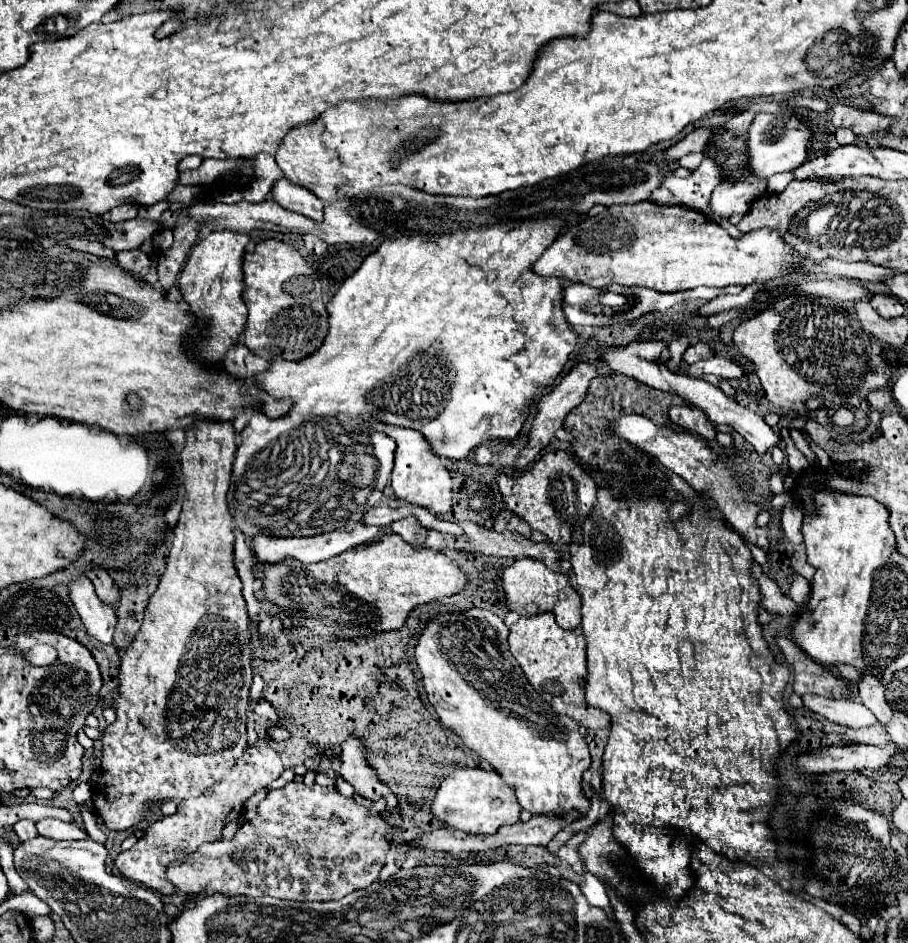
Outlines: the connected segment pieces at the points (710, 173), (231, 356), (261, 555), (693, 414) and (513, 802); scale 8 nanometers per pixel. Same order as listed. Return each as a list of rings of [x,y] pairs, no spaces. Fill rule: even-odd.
[[[705,156],[701,166],[689,174],[689,178],[675,178],[665,176],[663,186],[673,192],[675,204],[707,212],[709,210],[709,198],[717,184],[723,182],[723,166],[715,162],[711,156]]]
[[[239,342],[235,348],[231,348],[231,350],[225,354],[223,368],[225,368],[225,372],[229,372],[229,376],[235,376],[235,378],[239,378],[239,380],[245,378],[245,372],[247,372],[247,370],[245,370],[243,358],[245,358],[247,352],[249,352],[249,350],[245,348],[245,344]]]
[[[355,522],[355,524],[347,524],[339,530],[333,530],[333,532],[327,532],[327,534],[317,534],[317,536],[309,536],[309,538],[271,538],[271,536],[257,536],[253,540],[253,552],[257,554],[257,560],[259,562],[279,562],[283,558],[295,558],[299,562],[321,562],[321,560],[329,560],[333,556],[339,556],[341,552],[353,548],[353,546],[359,546],[359,544],[365,544],[365,542],[373,542],[379,534],[381,534],[383,528],[373,528],[369,524],[363,524],[363,522]]]
[[[671,406],[669,416],[673,420],[673,424],[681,426],[685,432],[703,436],[703,440],[713,442],[715,440],[715,426],[707,420],[707,416],[703,412],[699,412],[699,408],[695,406]]]
[[[457,768],[451,776],[445,776],[431,804],[431,814],[439,822],[471,834],[495,834],[501,826],[519,822],[519,812],[521,808],[511,786],[507,786],[497,772],[481,768]]]

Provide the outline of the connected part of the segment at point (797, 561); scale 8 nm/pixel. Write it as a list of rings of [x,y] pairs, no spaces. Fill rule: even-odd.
[[[801,546],[801,548],[797,548],[797,550],[795,550],[795,554],[791,556],[791,568],[793,568],[797,574],[805,576],[807,580],[811,580],[811,578],[813,578],[815,568],[807,564],[807,554],[805,554],[805,548],[803,548],[803,546]]]

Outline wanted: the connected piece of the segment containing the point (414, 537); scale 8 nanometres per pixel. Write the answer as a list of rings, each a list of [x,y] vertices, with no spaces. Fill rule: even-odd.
[[[405,518],[405,520],[397,520],[391,524],[391,530],[395,534],[399,534],[407,544],[411,546],[425,546],[425,538],[427,538],[427,528],[423,528],[415,518]]]

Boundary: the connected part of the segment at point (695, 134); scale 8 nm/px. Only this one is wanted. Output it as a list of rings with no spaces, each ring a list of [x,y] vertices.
[[[695,128],[693,132],[689,132],[683,140],[679,140],[677,144],[667,148],[667,156],[673,160],[679,160],[691,152],[703,152],[707,142],[711,140],[711,130],[707,128]]]

